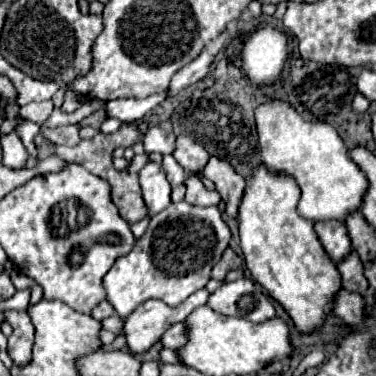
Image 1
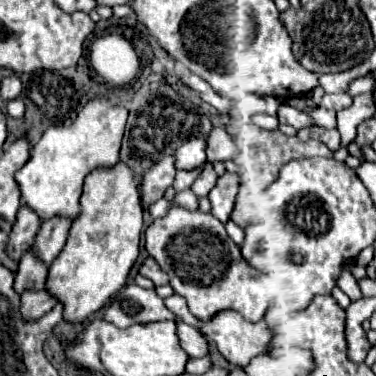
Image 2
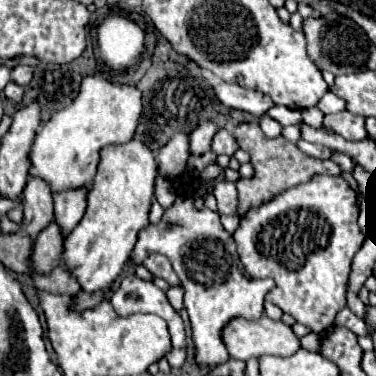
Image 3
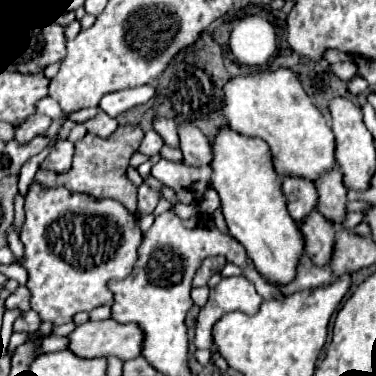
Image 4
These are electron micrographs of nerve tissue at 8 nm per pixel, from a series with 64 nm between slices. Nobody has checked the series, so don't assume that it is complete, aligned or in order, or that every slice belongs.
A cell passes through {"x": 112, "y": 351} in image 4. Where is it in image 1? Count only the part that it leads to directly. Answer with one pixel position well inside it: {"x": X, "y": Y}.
{"x": 151, "y": 319}

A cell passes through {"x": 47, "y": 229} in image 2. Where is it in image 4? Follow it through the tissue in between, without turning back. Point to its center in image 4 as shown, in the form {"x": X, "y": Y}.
{"x": 302, "y": 196}

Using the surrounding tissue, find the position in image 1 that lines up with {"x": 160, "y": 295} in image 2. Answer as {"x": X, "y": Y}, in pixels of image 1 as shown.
{"x": 216, "y": 289}

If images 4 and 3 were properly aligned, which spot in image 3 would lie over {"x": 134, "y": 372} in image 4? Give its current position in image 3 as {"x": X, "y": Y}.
{"x": 241, "y": 372}

